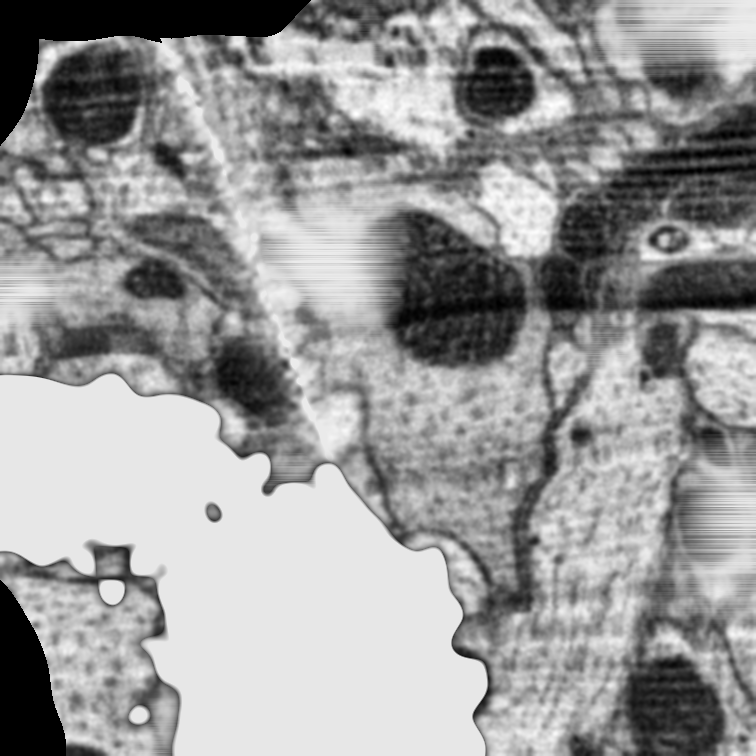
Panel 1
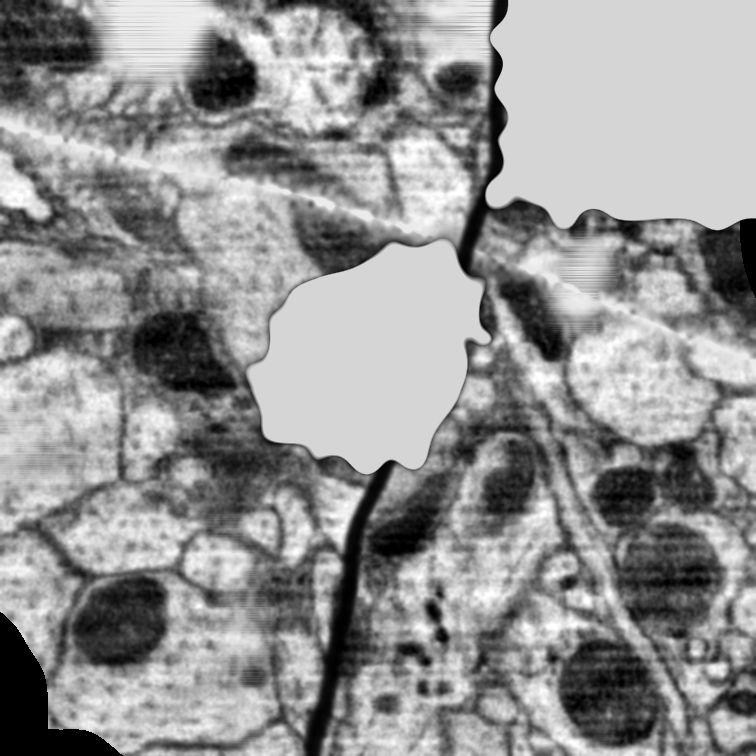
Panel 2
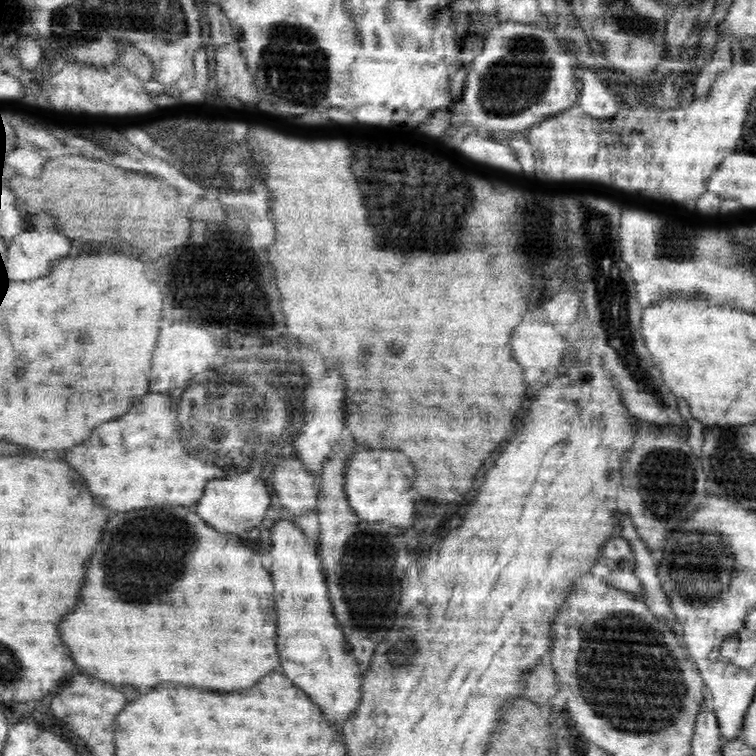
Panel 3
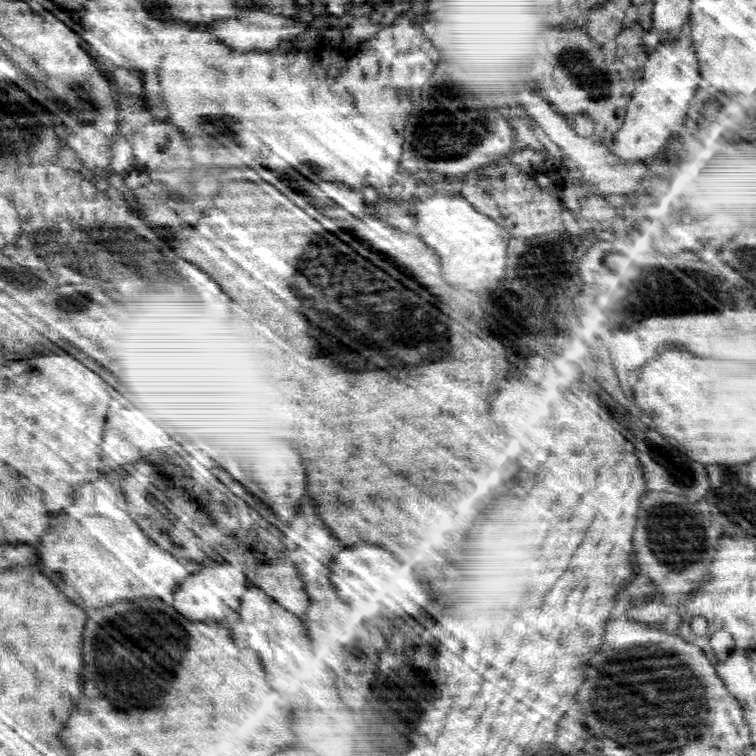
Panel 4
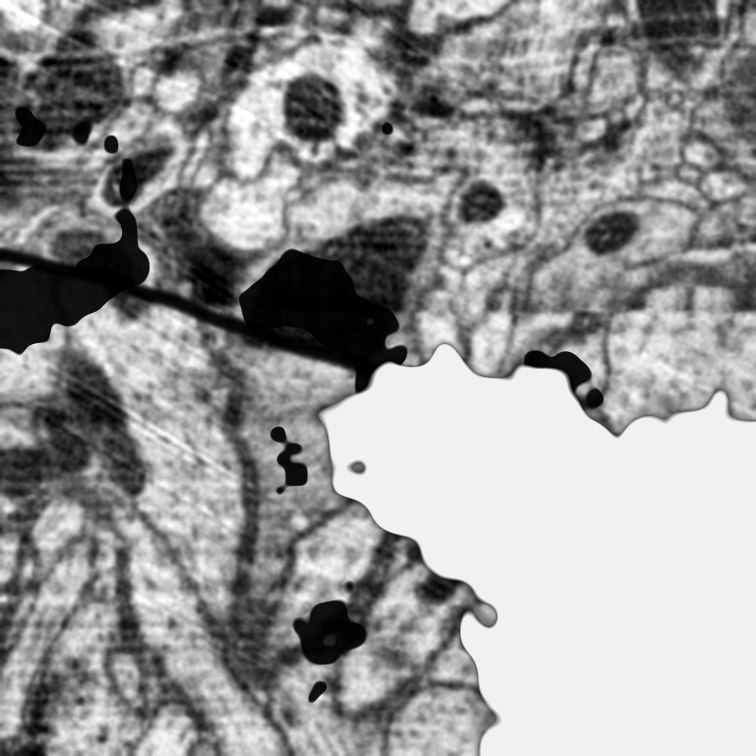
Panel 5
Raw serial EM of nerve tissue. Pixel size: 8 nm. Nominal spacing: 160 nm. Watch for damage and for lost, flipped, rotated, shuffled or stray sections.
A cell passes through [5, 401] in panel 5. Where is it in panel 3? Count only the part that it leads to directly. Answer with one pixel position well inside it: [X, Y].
[724, 362]

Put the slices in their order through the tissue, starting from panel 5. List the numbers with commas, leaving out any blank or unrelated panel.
5, 1, 4, 3, 2

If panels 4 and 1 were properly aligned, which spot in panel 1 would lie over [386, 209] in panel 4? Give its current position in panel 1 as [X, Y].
[432, 173]

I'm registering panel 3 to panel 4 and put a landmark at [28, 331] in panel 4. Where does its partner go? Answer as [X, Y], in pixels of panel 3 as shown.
[100, 201]

